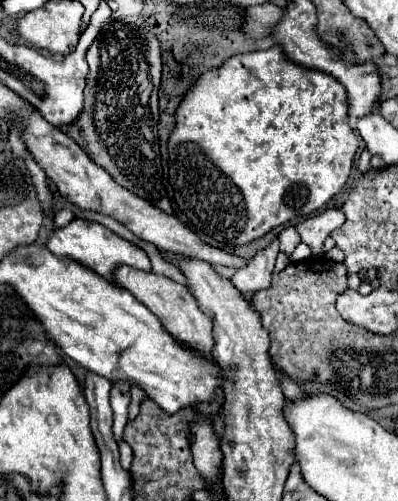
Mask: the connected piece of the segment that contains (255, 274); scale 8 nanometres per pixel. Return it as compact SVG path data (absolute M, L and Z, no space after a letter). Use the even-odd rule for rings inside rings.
M275 238L267 248L259 250L247 266L235 270L231 282L245 294L245 292L255 292L263 290L271 284L271 274L275 266L275 258L279 254L279 240Z

